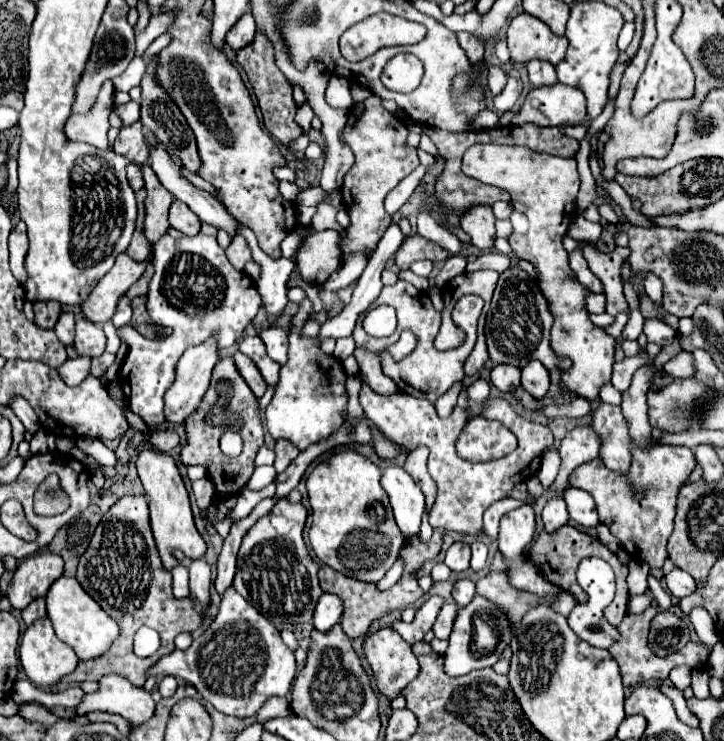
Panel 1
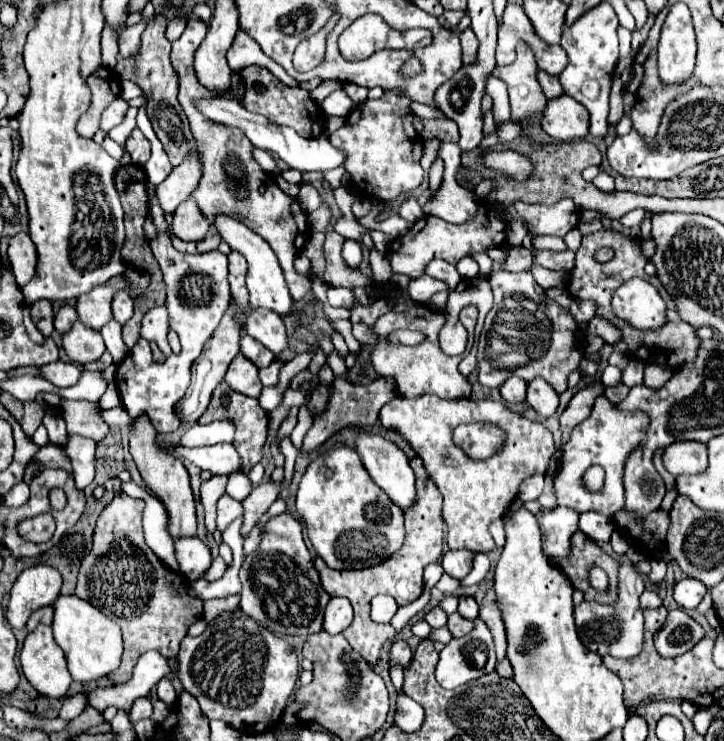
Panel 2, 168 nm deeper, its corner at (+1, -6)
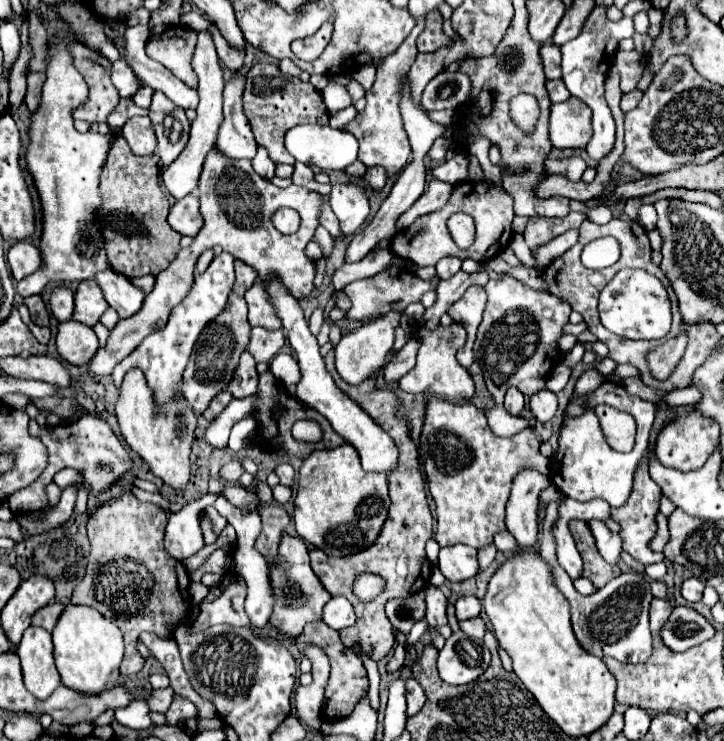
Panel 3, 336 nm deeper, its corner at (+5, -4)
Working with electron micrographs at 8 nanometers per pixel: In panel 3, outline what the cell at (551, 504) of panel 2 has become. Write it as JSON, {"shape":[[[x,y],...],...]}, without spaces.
{"shape":[[[551,501],[546,506],[546,518],[542,522],[542,536],[540,536],[540,554],[542,558],[552,566],[556,586],[562,590],[562,594],[570,602],[570,614],[572,614],[572,628],[574,634],[580,642],[580,646],[598,658],[602,656],[612,656],[620,662],[644,662],[652,654],[652,636],[648,628],[648,606],[652,600],[650,594],[650,582],[648,578],[644,580],[642,574],[630,572],[630,574],[620,574],[612,578],[604,588],[590,596],[582,596],[574,590],[570,576],[556,564],[556,550],[554,550],[554,538],[550,534],[550,526],[556,520],[556,510],[558,501]]]}

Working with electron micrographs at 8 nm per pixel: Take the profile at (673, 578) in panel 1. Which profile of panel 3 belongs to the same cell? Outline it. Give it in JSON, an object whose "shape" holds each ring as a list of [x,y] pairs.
{"shape":[[[688,578],[688,580],[684,580],[680,592],[686,602],[700,602],[702,590],[704,590],[704,584],[698,578]]]}

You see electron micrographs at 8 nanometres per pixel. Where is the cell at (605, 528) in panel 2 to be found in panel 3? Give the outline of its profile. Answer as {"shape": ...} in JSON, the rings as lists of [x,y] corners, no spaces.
{"shape":[[[590,520],[588,526],[592,530],[592,536],[596,540],[596,546],[598,546],[598,552],[602,554],[602,558],[610,564],[616,564],[620,558],[620,552],[622,552],[622,538],[618,534],[610,532],[608,526],[600,520]]]}

